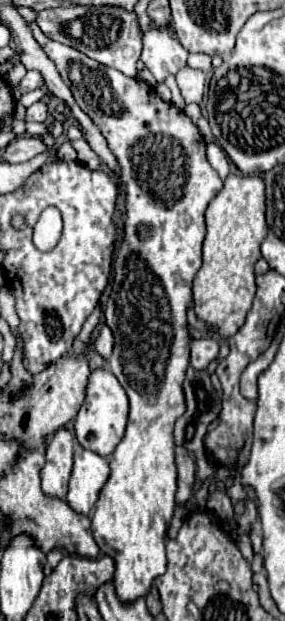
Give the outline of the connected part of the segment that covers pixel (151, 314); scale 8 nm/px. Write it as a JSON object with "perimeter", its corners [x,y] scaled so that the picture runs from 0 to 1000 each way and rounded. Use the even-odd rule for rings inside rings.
{"perimeter":[[[123,34],[105,35],[105,48],[196,103],[218,129],[253,142],[267,167],[365,216],[379,238],[421,261],[421,290],[442,300],[442,357],[414,399],[400,403],[393,470],[365,490],[365,512],[400,538],[400,567],[379,589],[449,634],[456,670],[442,699],[386,734],[386,770],[351,789],[351,802],[323,824],[323,860],[358,892],[407,902],[400,940],[414,960],[463,969],[512,960],[533,934],[582,918],[582,850],[618,816],[618,715],[604,689],[653,660],[639,618],[667,586],[674,551],[653,499],[681,493],[674,451],[709,425],[709,390],[723,377],[716,341],[737,322],[779,306],[779,290],[723,258],[723,232],[695,203],[604,164],[575,164],[526,135],[449,126],[246,74],[168,64]]]}

